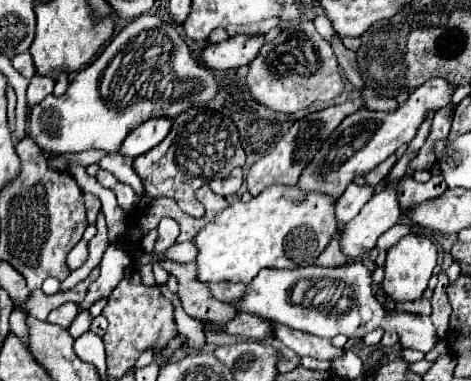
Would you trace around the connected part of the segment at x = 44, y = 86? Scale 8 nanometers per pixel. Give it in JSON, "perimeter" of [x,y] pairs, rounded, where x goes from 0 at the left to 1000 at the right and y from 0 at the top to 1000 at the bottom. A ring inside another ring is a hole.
{"perimeter":[[[66,202],[62,213],[62,234],[57,234],[57,276],[62,286],[83,276],[100,249],[113,244],[113,213],[104,213],[104,202]]]}

